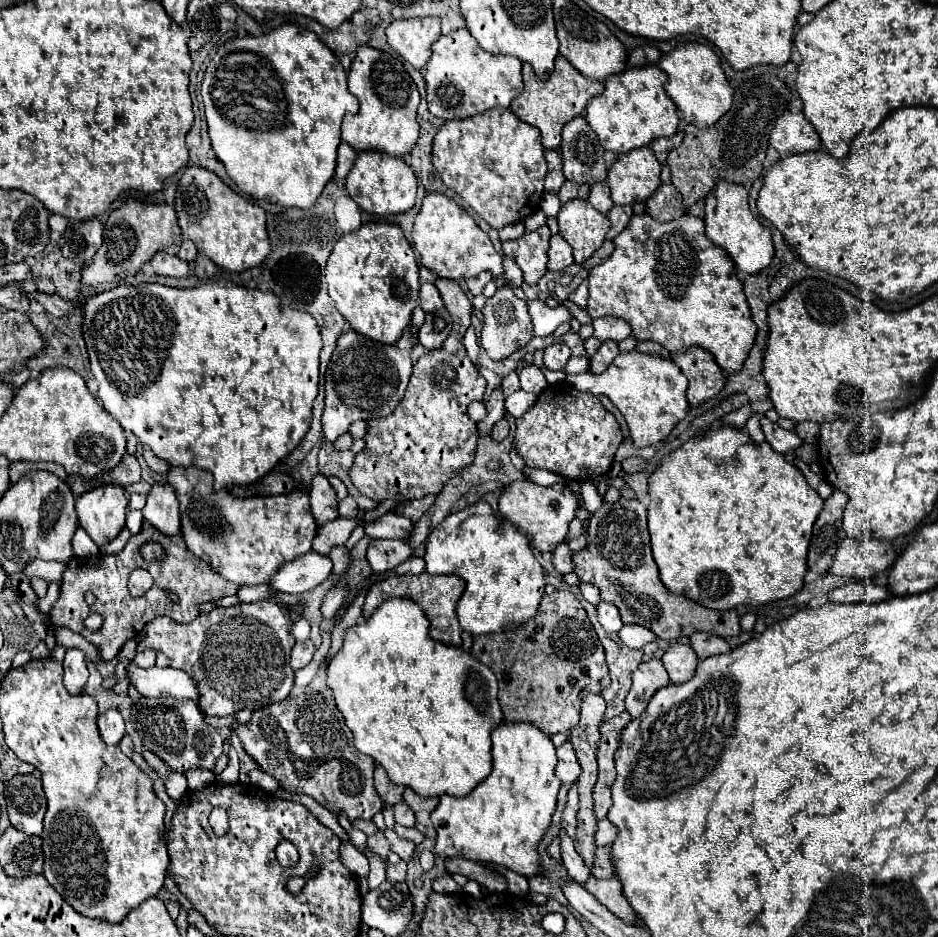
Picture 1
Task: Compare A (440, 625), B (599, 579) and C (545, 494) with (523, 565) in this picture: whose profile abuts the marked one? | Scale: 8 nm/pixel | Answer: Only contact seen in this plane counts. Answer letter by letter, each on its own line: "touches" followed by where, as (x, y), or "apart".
A: touches (460, 596)
B: apart
C: touches (516, 527)

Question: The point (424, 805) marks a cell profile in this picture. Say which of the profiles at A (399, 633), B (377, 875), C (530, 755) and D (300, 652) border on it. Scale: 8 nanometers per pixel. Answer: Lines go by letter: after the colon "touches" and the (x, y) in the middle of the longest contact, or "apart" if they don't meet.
A: touches (420, 795)
B: apart
C: touches (430, 819)
D: apart

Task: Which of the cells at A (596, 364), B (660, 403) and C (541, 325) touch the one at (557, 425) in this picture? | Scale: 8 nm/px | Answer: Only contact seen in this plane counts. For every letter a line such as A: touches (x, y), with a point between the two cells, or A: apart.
A: apart
B: touches (580, 389)
C: apart

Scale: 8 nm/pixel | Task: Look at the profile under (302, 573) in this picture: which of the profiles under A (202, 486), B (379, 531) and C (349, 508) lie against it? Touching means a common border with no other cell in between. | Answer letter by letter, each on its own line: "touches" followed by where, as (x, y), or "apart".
A: touches (287, 561)
B: apart
C: apart

